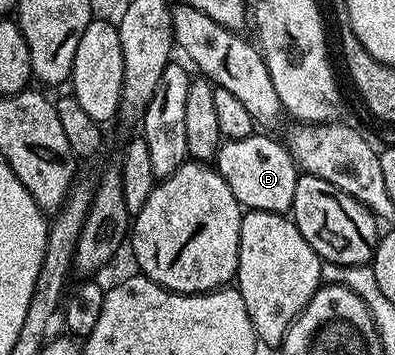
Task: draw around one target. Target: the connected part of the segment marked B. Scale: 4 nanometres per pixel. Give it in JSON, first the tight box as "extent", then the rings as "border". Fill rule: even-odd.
{"extent":[215,134,299,214],"border":[[[254,134],[247,138],[225,140],[217,150],[215,167],[227,186],[231,186],[231,194],[235,194],[242,209],[285,214],[295,202],[295,182],[299,169],[288,147],[269,136],[272,135]]]}

